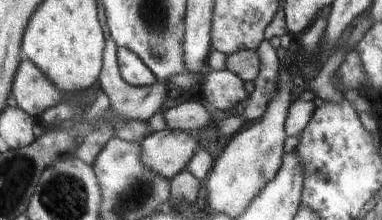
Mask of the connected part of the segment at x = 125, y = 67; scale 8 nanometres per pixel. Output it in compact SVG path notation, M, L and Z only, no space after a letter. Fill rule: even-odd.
M118 48L117 63L122 80L130 86L147 87L155 85L157 78L144 65L138 54L134 54L125 48Z

